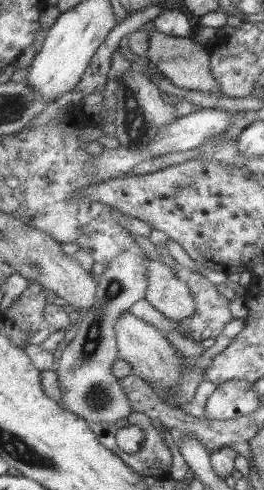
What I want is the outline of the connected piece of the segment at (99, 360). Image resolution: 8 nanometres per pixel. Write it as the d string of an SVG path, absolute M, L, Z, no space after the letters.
M121 252L100 275L94 293L94 304L83 311L84 318L76 324L67 338L66 348L60 358L55 360L52 370L58 379L60 389L60 409L66 409L78 415L87 424L112 423L120 424L123 418L132 411L122 386L112 376L112 365L118 357L116 338L114 338L114 321L128 311L132 303L145 298L147 280L141 255Z

